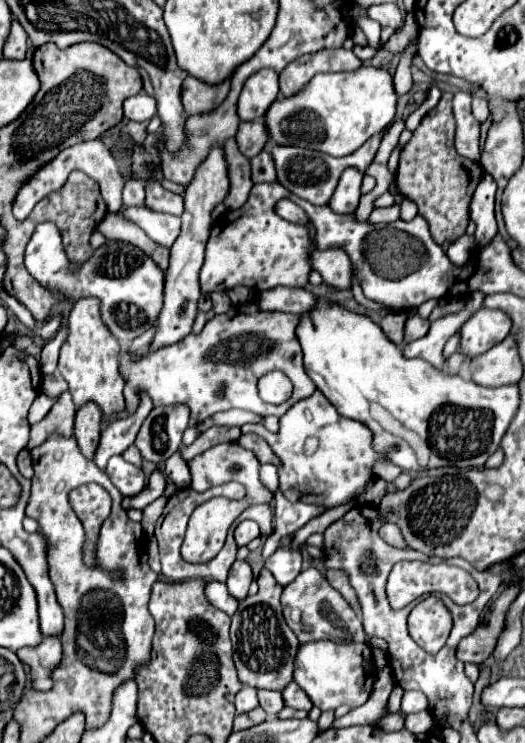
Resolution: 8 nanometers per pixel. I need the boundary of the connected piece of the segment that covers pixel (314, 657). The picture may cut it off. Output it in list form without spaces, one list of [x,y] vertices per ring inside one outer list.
[[[318,640],[310,644],[300,644],[296,662],[294,662],[294,682],[302,686],[316,708],[336,710],[338,706],[346,704],[350,708],[362,706],[374,686],[374,660],[370,644],[350,644],[350,642],[330,642]]]

